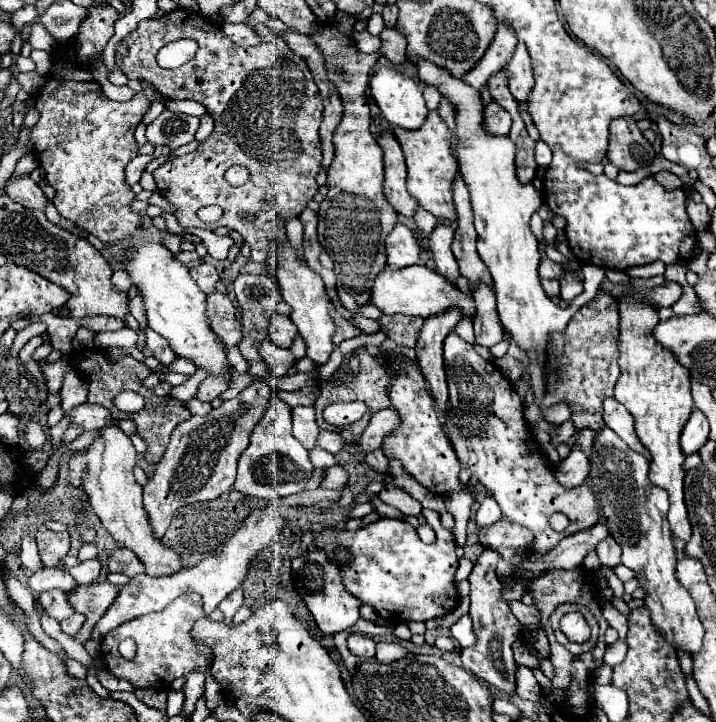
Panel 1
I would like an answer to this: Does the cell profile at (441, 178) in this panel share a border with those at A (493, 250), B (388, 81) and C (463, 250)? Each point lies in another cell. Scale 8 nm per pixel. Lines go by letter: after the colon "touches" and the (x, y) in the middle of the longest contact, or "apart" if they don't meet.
A: touches (456, 162)
B: touches (411, 129)
C: touches (453, 200)

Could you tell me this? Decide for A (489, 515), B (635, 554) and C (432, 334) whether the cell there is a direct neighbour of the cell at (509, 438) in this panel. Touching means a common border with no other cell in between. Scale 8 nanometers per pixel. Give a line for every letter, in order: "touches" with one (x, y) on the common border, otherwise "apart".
A: touches (497, 502)
B: touches (595, 498)
C: touches (445, 376)

